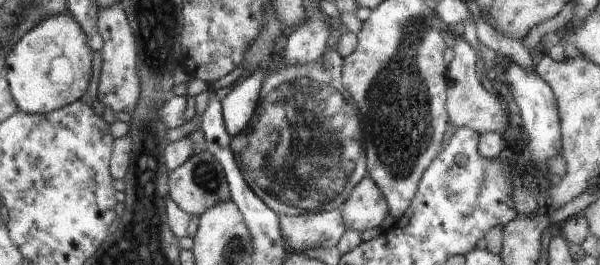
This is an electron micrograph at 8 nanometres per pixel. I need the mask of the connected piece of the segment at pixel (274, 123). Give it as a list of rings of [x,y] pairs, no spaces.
[[[335,49],[325,52],[325,56],[315,64],[293,64],[267,72],[254,122],[240,135],[232,137],[231,148],[244,179],[273,212],[285,216],[329,212],[343,204],[343,200],[349,198],[351,188],[356,188],[359,180],[364,180],[367,167],[355,168],[353,172],[353,164],[357,164],[357,158],[363,150],[362,126],[355,116],[357,110],[343,96],[348,91],[343,85],[343,62],[344,58]]]

